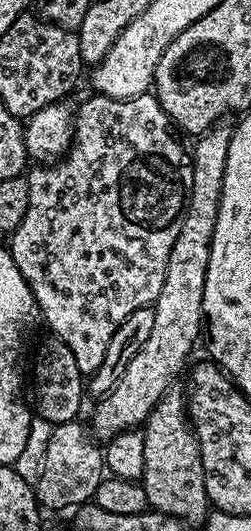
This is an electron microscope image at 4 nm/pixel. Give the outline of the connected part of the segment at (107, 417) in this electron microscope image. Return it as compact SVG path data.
M216 126L204 132L194 141L195 149L190 149L193 166L193 186L187 199L185 218L181 218L181 234L177 234L177 242L173 242L173 250L169 250L169 266L165 270L165 286L161 286L161 294L154 302L155 317L153 330L145 341L145 346L137 350L133 362L125 366L125 374L121 374L121 382L113 386L108 396L102 397L89 419L89 428L100 441L111 440L118 432L127 432L130 428L139 428L146 421L147 415L157 406L159 399L172 387L171 384L179 376L179 371L187 364L195 343L201 340L201 329L205 324L203 315L203 295L205 294L205 274L209 270L209 254L213 246L213 230L217 226L217 210L221 202L221 190L225 180L225 158L229 158L229 142L232 129Z

